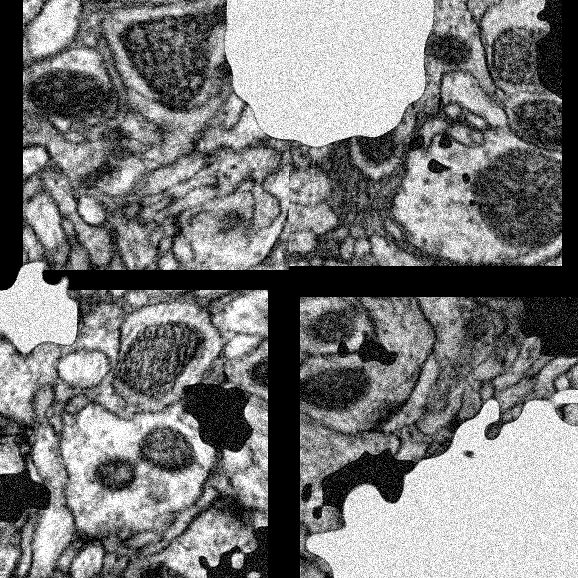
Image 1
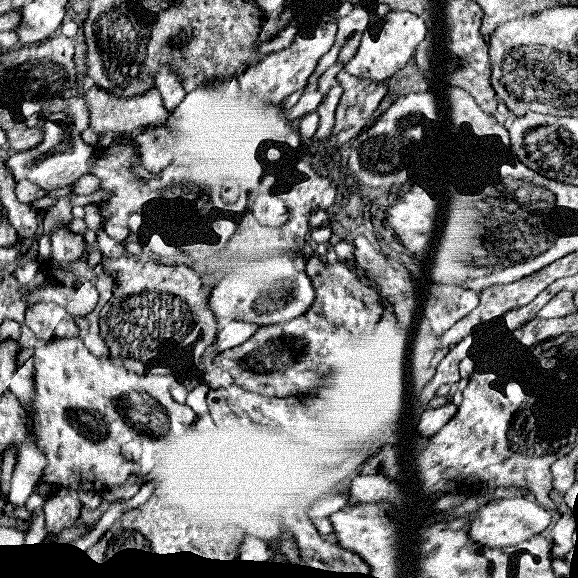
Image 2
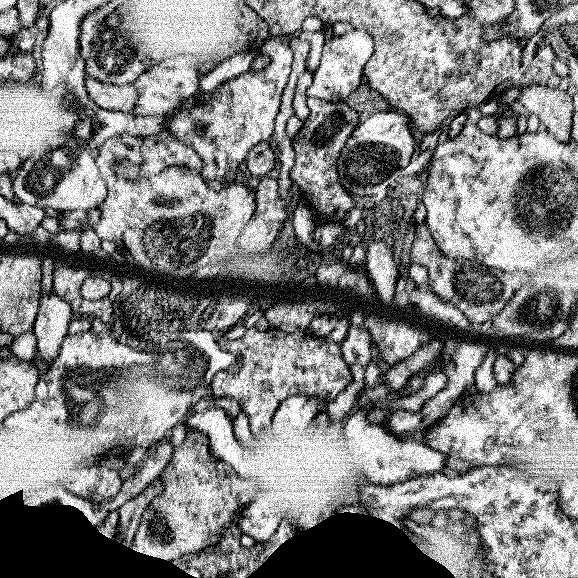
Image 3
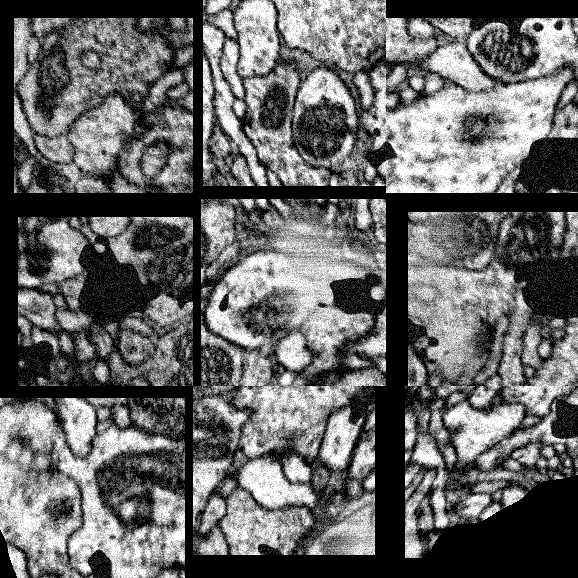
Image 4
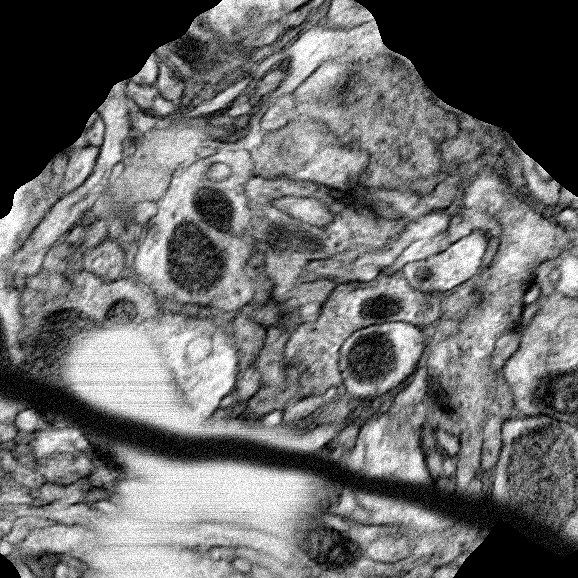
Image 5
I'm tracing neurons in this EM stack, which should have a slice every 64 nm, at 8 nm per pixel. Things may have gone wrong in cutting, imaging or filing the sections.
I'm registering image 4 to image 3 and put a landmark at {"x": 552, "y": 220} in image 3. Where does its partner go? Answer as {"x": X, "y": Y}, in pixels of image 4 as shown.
{"x": 494, "y": 145}

